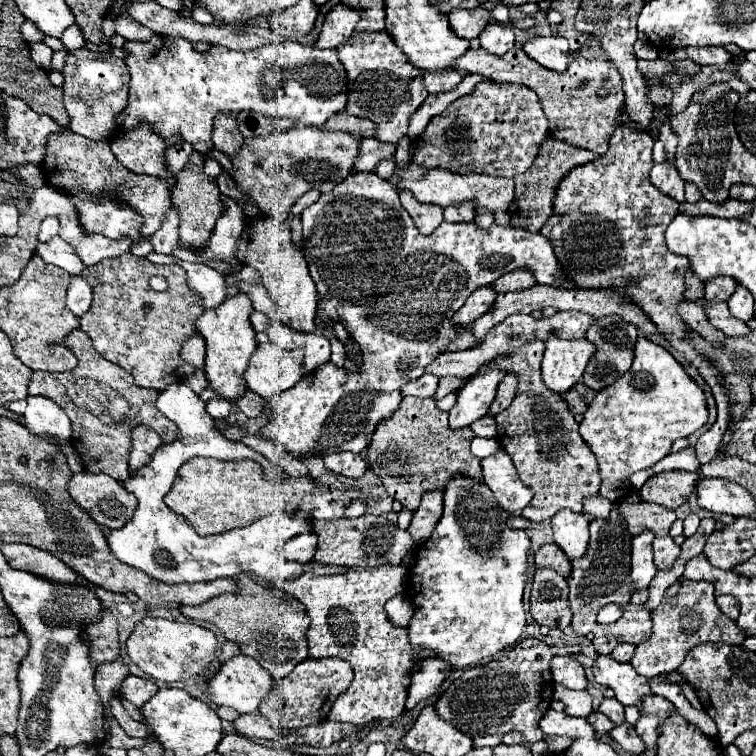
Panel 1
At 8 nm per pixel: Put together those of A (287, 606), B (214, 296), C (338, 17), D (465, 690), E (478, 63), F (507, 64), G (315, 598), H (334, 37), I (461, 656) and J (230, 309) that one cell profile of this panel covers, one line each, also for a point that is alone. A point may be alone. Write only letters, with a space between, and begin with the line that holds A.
A
B
C H
D
E F
G
I
J

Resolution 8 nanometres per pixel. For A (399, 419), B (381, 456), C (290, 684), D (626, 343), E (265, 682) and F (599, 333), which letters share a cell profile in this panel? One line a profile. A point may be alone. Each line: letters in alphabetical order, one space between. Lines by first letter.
A B
C
D F
E

